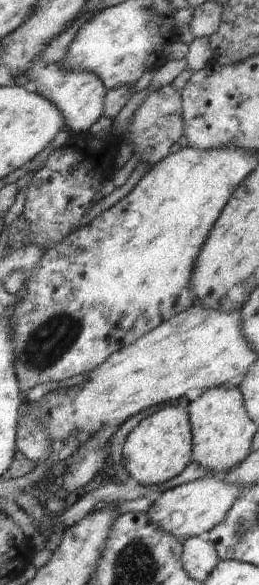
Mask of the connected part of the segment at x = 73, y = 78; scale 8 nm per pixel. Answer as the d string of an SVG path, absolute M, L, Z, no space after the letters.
M40 59L33 62L26 76L34 76L31 87L51 101L65 119L66 127L71 133L84 133L103 116L103 103L107 94L103 81L92 72L85 70L66 70L57 63L43 63Z

